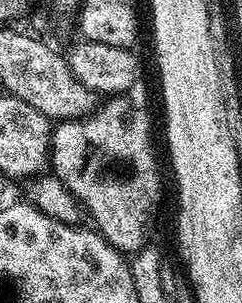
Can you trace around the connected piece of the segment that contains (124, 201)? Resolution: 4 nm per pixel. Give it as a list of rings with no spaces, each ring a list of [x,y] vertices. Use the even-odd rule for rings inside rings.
[[[112,97],[107,100],[108,104],[97,106],[95,110],[84,116],[83,119],[69,119],[55,124],[52,133],[52,149],[50,152],[50,167],[55,175],[74,193],[74,197],[79,203],[84,204],[85,212],[93,219],[95,230],[103,235],[104,240],[110,246],[116,248],[121,253],[135,253],[141,251],[143,247],[149,246],[148,234],[152,231],[152,218],[156,215],[156,202],[160,199],[160,171],[156,168],[156,155],[152,152],[152,123],[148,120],[148,115],[140,107],[135,107],[128,97]]]

